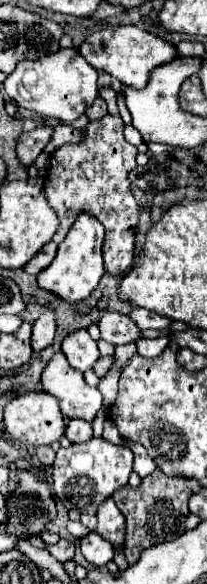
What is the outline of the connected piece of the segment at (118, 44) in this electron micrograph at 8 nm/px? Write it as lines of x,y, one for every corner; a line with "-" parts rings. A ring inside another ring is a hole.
116,26
116,28
104,28
84,40
84,46
80,46
80,54
96,68
104,70
112,76
116,76
124,86
144,88
150,80
150,72
162,64
168,64
178,56
178,48
172,42
166,42
138,26

